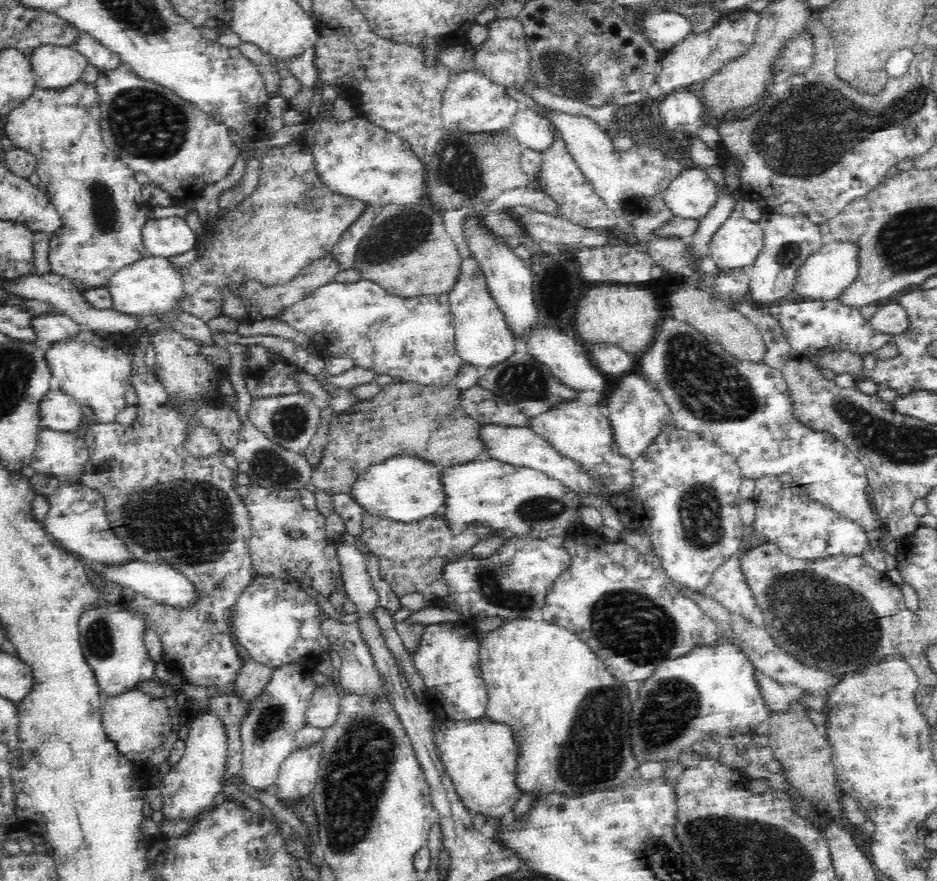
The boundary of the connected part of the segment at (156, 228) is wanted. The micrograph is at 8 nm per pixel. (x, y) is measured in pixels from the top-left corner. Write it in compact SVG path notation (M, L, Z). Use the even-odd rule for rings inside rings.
M150 218L142 230L144 245L150 256L174 256L197 247L198 236L185 219Z

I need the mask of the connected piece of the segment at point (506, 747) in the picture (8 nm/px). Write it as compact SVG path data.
M486 717L479 720L446 719L439 721L436 739L440 757L454 779L460 799L474 812L474 826L486 831L488 818L509 817L523 794L516 771L519 762L518 742L512 726Z

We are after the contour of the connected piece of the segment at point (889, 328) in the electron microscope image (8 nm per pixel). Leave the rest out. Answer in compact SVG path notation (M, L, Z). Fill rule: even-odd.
M888 303L879 306L872 318L868 320L867 326L874 332L884 333L890 337L902 337L910 330L910 314L904 305Z

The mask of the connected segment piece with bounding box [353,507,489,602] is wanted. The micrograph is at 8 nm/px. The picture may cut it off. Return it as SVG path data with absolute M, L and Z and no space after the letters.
M363 507L360 519L360 536L353 536L358 551L362 553L365 565L368 565L370 553L376 557L379 577L391 586L391 589L401 594L420 591L424 598L442 600L447 593L443 579L443 564L448 557L470 549L471 546L486 533L488 526L480 521L465 524L459 531L452 531L448 513L442 511L416 519L412 522L394 520L378 513L372 513Z

